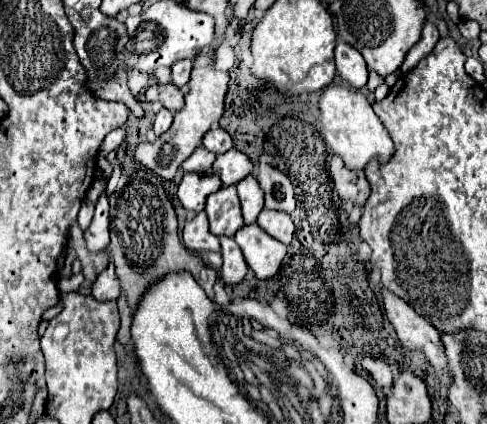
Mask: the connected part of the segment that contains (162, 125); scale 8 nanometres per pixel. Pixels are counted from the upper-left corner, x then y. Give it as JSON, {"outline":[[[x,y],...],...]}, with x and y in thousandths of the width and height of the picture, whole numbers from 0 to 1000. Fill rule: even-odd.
{"outline":[[[331,257],[331,262],[318,271],[318,290],[314,290],[318,318],[322,318],[322,323],[335,318],[335,314],[351,300],[351,290],[355,290],[355,267],[351,267],[347,257]]]}

